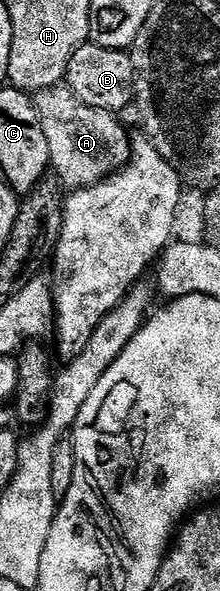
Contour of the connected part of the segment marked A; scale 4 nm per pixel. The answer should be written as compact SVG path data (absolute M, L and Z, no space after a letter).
M66 85L36 92L32 100L43 125L43 137L47 137L52 174L66 188L90 187L92 183L113 174L126 162L131 147L127 139L125 143L125 131L114 112L85 105Z

